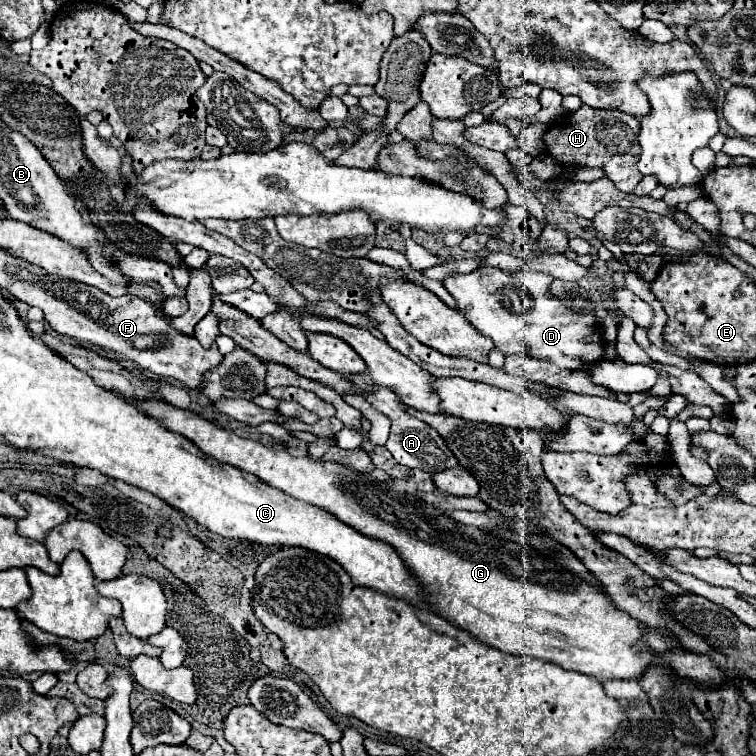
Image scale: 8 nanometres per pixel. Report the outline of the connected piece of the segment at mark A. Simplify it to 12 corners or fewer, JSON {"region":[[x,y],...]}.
{"region":[[367,373],[367,401],[391,419],[387,449],[397,463],[431,475],[459,461],[427,423]]}

